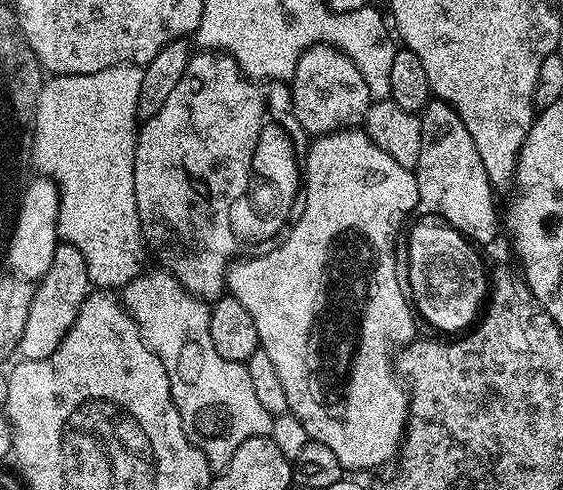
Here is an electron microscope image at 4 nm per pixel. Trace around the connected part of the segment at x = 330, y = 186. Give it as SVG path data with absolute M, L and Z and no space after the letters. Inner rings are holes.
M364 130L331 132L327 136L316 137L312 143L313 145L309 148L309 157L306 160L304 157L303 160L303 203L296 217L297 225L295 225L296 220L292 225L293 233L291 233L291 228L288 235L276 247L264 254L254 254L230 264L227 273L227 288L232 295L239 298L239 302L243 302L243 306L247 306L251 318L255 318L255 330L259 330L261 339L260 348L271 357L271 363L275 365L275 371L279 373L279 379L283 381L289 412L303 422L303 430L307 430L311 440L323 442L323 446L328 446L335 453L335 458L339 458L342 469L349 471L350 468L353 472L361 472L364 468L377 468L380 464L387 463L392 456L394 459L402 447L403 437L407 432L409 397L402 381L400 384L396 374L393 373L393 356L389 351L393 348L393 340L406 339L405 341L408 341L414 335L412 332L415 316L412 311L411 313L405 312L407 296L405 292L401 293L401 286L403 290L402 277L397 277L397 235L401 232L401 223L404 222L405 215L417 208L417 177L410 169L399 166L399 162L395 162L391 154L383 154L383 150L379 150L379 146L371 142L371 138ZM341 236L357 236L357 244L349 248L349 260L345 260L345 248L340 244ZM341 288L353 288L349 292L349 308L341 308L345 304L345 292Z

